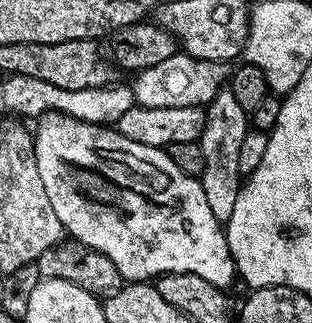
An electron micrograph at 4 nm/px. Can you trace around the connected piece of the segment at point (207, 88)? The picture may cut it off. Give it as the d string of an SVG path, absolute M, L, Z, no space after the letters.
M177 52L153 68L145 68L134 75L134 105L145 108L189 108L206 107L218 96L229 82L229 66L226 62L197 60L193 56Z

